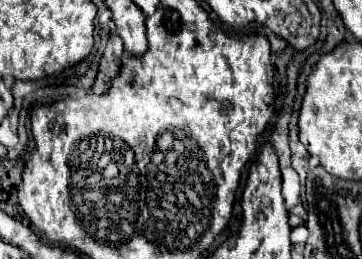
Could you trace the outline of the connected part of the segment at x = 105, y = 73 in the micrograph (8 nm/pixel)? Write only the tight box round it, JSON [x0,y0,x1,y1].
[93,34,123,96]

